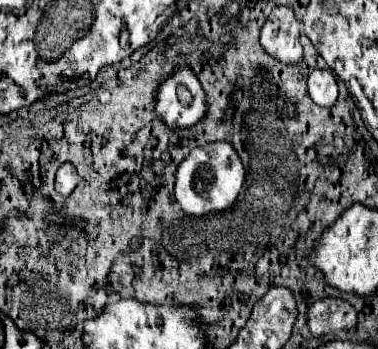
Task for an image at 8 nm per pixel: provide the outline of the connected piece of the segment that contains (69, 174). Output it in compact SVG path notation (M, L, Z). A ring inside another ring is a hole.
M62 163L58 173L56 173L56 181L54 181L54 187L60 195L68 197L74 187L78 185L78 173L76 173L76 167L72 163Z

